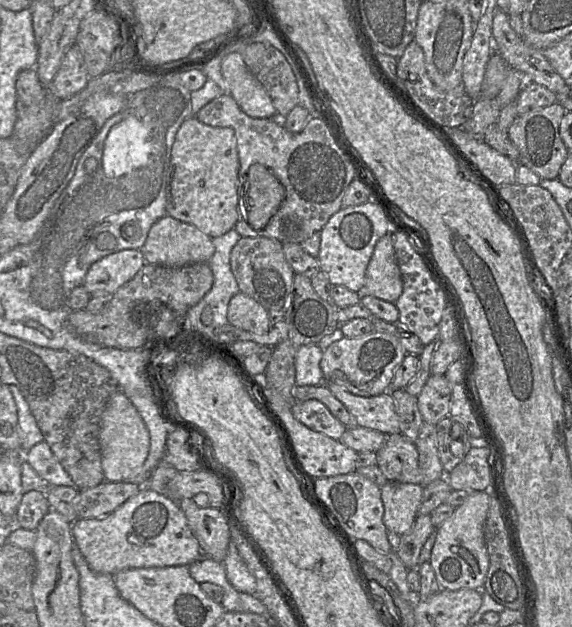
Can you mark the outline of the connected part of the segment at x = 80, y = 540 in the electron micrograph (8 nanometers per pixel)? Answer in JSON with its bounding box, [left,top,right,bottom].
[71,488,210,576]

